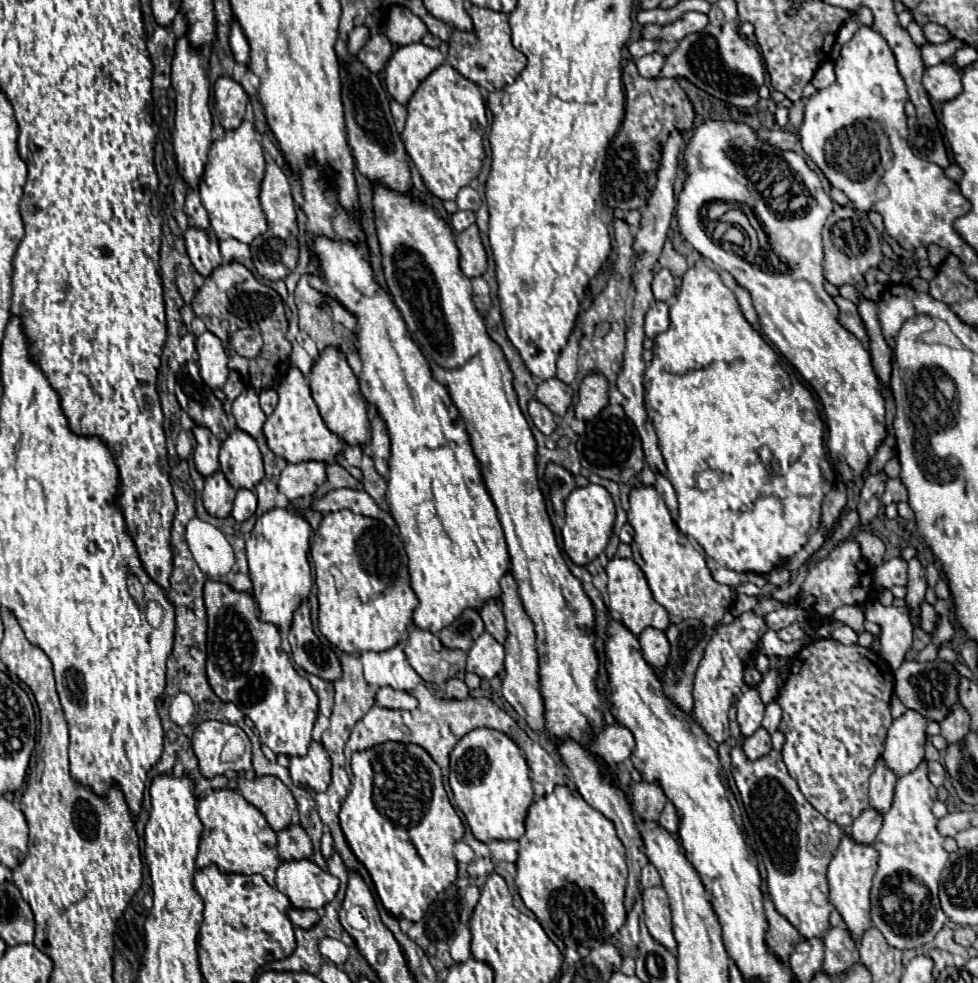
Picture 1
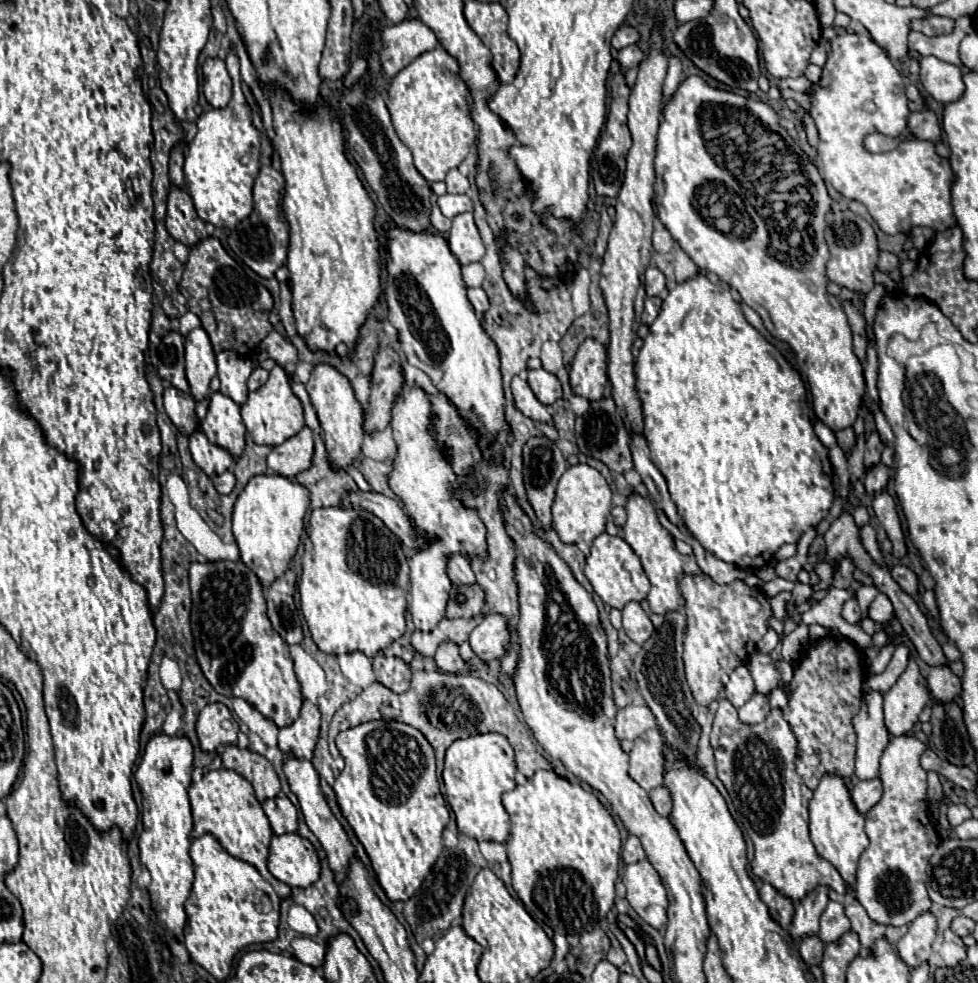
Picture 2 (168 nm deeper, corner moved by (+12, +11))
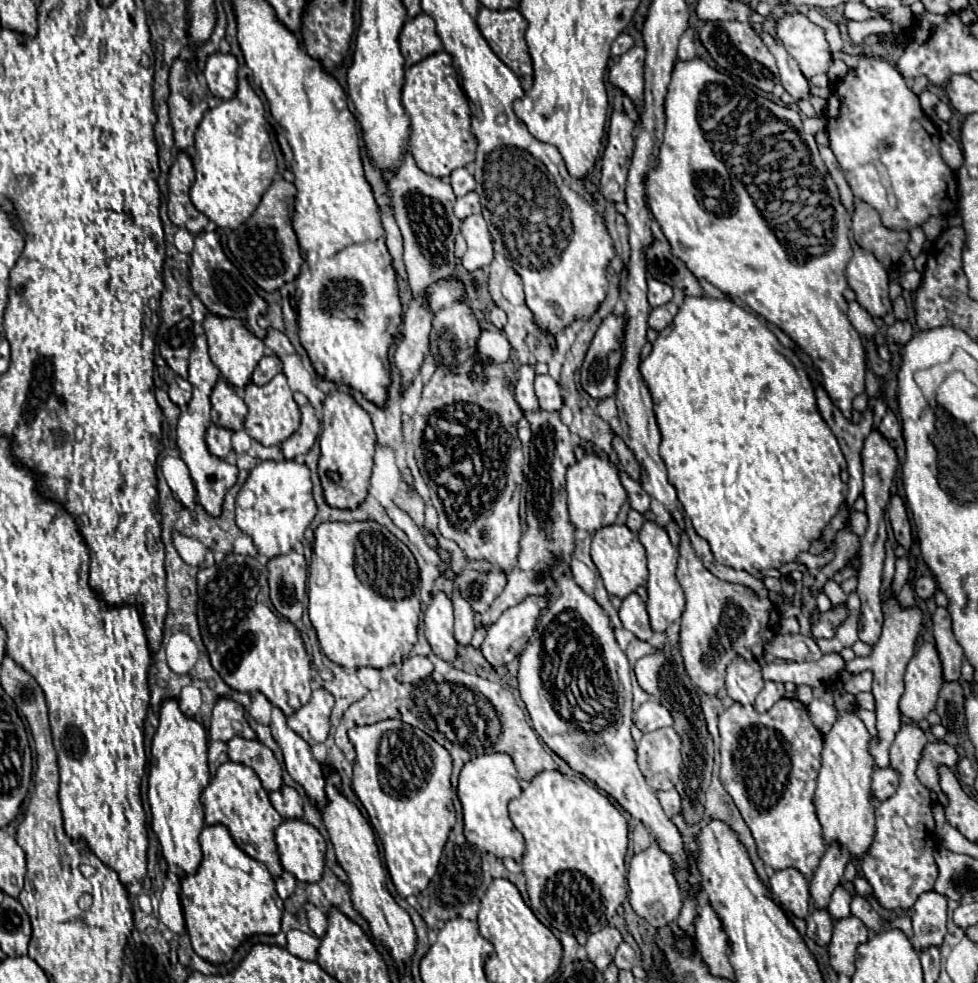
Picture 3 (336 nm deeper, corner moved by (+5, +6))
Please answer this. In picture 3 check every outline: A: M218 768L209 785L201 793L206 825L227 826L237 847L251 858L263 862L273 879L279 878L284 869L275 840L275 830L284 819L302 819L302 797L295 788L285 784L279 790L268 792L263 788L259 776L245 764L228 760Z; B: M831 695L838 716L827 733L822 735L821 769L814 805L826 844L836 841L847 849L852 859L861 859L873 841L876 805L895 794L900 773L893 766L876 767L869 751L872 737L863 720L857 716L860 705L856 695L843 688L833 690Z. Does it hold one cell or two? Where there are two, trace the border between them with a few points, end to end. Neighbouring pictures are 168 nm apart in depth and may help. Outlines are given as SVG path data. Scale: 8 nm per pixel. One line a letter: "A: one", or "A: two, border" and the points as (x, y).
A: two, border (268, 792), (270, 804), (283, 819)
B: two, border (875, 766), (871, 774), (871, 790), (877, 801)

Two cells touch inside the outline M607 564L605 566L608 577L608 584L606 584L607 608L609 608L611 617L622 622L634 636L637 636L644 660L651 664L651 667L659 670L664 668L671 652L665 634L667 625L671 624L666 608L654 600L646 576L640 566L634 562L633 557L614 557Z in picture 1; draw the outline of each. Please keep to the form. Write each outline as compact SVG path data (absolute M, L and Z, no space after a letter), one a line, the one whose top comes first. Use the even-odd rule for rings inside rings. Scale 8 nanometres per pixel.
M612 558L605 566L608 577L606 590L608 592L608 607L611 617L622 622L634 636L639 636L641 632L652 626L658 630L666 630L667 625L671 624L666 612L661 604L658 604L652 595L650 585L646 581L644 572L640 566L630 558Z
M645 628L637 637L644 660L651 664L651 667L662 669L670 658L670 644L666 639L665 631L652 628Z

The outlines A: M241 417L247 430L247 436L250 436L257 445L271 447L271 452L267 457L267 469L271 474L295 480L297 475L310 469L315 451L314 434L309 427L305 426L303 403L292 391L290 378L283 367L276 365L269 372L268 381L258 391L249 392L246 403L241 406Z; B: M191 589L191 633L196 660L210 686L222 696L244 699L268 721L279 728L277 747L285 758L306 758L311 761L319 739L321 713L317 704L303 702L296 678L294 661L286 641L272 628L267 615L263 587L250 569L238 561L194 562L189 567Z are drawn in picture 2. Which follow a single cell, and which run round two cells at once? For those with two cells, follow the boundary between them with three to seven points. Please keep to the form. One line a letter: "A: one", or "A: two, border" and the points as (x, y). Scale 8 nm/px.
A: two, border (305, 426), (280, 444), (271, 448)
B: two, border (303, 702), (298, 715), (288, 725), (283, 725), (279, 728)

